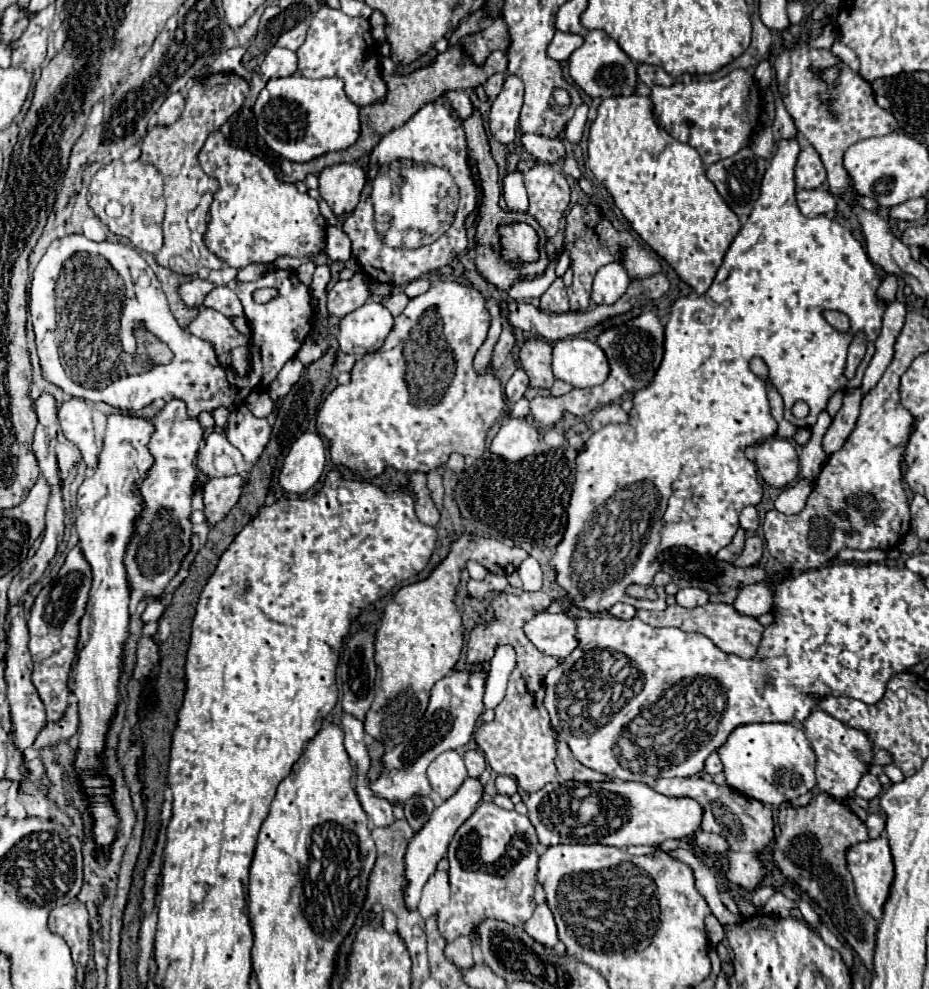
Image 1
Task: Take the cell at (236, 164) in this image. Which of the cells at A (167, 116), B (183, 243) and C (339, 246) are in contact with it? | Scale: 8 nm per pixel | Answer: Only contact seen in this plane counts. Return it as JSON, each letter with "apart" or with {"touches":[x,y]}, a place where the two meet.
{"A":"apart","B":{"touches":[212,199]},"C":{"touches":[324,237]}}

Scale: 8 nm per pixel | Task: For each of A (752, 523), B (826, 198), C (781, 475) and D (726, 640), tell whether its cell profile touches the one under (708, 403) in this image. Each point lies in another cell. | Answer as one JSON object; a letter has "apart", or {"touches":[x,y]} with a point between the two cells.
{"A":{"touches":[740,512]},"B":{"touches":[803,213]},"C":{"touches":[753,460]},"D":{"touches":[650,610]}}

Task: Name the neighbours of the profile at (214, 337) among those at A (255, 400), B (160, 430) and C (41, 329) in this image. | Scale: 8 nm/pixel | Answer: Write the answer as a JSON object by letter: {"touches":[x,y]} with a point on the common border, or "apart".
{"A":"apart","B":"apart","C":{"touches":[203,339]}}

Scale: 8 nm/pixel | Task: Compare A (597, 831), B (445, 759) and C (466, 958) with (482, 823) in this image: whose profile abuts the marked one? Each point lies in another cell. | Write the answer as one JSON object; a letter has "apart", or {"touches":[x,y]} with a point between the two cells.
{"A":{"touches":[533,827]},"B":"apart","C":{"touches":[457,938]}}

